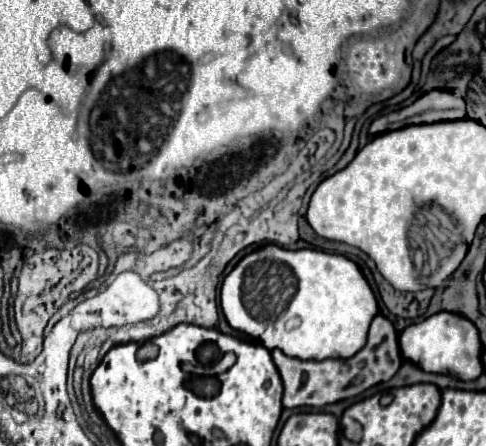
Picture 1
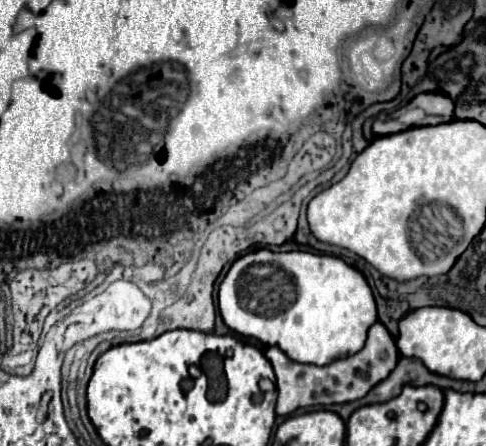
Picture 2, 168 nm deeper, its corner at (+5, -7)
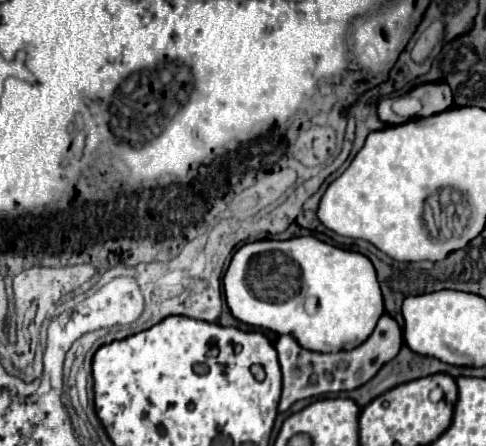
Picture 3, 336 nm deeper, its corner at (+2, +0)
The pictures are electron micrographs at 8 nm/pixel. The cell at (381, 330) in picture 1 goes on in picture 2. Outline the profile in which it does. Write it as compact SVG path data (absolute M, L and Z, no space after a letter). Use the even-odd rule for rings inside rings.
M377 321L369 329L367 343L359 353L347 359L335 359L331 365L317 367L317 365L305 365L305 363L291 361L279 347L269 347L267 359L271 361L275 375L277 375L277 381L275 381L277 393L279 393L277 415L289 415L299 407L347 403L347 401L365 397L371 387L375 387L381 379L385 379L393 371L399 359L399 351L397 351L393 337L389 337L389 331L385 329L385 325Z

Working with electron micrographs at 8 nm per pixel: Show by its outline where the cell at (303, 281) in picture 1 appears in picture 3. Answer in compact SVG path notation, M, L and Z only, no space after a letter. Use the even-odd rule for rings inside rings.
M314 236L258 240L240 246L224 274L224 294L236 320L276 334L290 334L302 348L312 352L334 352L362 344L372 334L378 318L384 314L382 292L372 262L358 252L330 246Z

